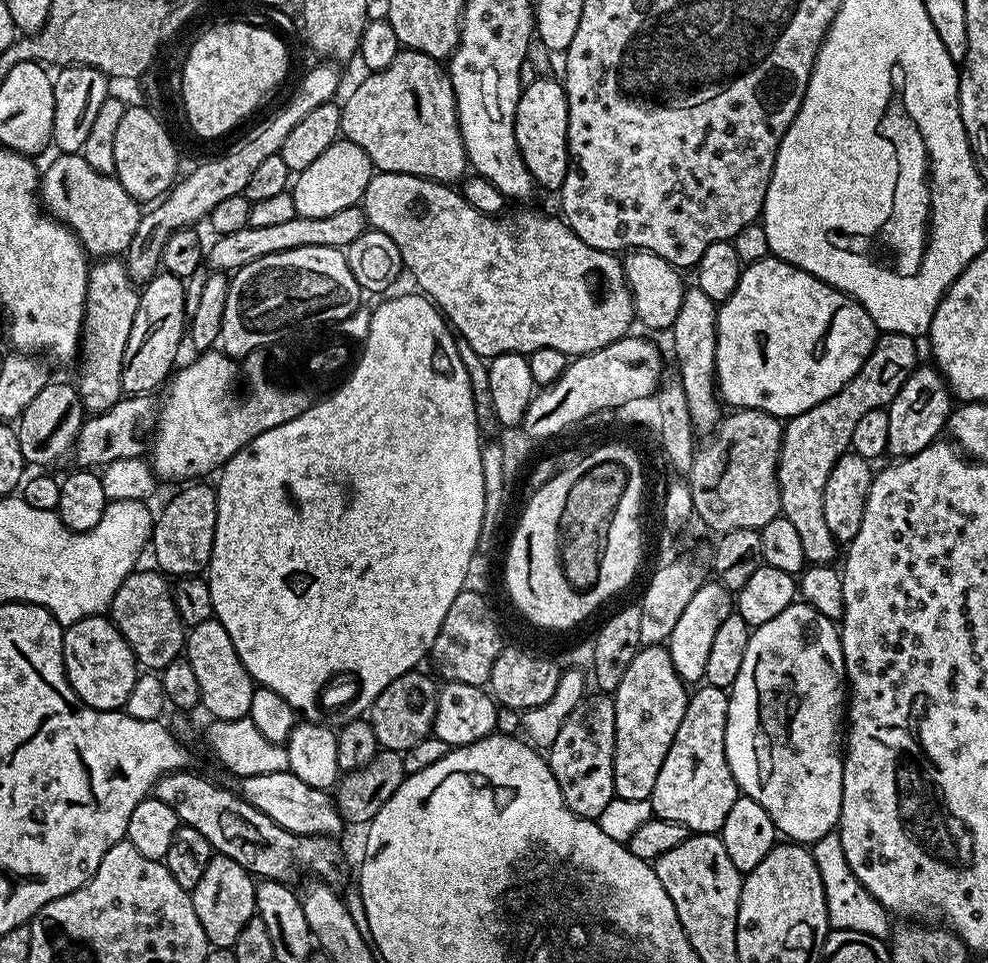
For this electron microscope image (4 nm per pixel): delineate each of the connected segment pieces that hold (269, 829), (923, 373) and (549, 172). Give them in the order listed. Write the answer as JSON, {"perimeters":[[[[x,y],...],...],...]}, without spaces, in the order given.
{"perimeters":[[[[192,770],[171,772],[157,782],[154,799],[166,802],[185,828],[198,830],[206,842],[219,855],[234,858],[253,877],[287,881],[295,868],[313,872],[313,877],[328,882],[340,868],[340,848],[335,839],[326,836],[299,836],[290,830],[282,830],[262,810],[254,810],[250,802],[237,796],[231,787],[219,788],[204,776],[195,776]]],[[[924,366],[917,367],[916,371],[910,374],[910,378],[906,378],[902,390],[898,390],[898,394],[886,409],[890,418],[890,438],[888,439],[887,455],[892,458],[913,456],[918,454],[918,450],[930,446],[939,437],[936,435],[945,431],[948,416],[952,413],[953,407],[954,397],[949,392],[947,383],[939,371],[932,366],[929,366],[929,368],[924,368]]],[[[540,76],[521,89],[518,106],[515,108],[515,141],[519,152],[530,170],[533,181],[552,192],[564,184],[568,169],[569,106],[563,83]]]]}

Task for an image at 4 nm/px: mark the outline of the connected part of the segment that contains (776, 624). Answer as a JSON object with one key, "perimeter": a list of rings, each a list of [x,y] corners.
{"perimeter":[[[794,602],[790,606],[786,606],[786,610],[782,610],[782,614],[770,618],[770,622],[762,622],[762,626],[751,629],[751,633],[752,637],[746,646],[746,658],[742,658],[742,670],[738,670],[738,678],[733,682],[728,698],[728,721],[724,739],[726,758],[736,779],[737,789],[754,802],[758,802],[758,806],[762,806],[762,810],[766,810],[766,814],[770,814],[777,833],[789,841],[811,846],[816,843],[818,838],[822,838],[839,825],[842,810],[842,774],[844,773],[842,725],[846,720],[846,677],[840,633],[833,620],[824,617],[805,602]]]}

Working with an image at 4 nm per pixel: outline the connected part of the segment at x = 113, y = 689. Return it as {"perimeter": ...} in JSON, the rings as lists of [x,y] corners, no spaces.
{"perimeter":[[[104,614],[87,616],[64,628],[64,669],[80,701],[104,712],[125,707],[138,675],[136,655]]]}

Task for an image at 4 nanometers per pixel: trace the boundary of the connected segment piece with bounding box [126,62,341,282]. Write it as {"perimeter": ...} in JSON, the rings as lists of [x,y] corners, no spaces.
{"perimeter":[[[320,62],[317,68],[312,68],[300,80],[300,85],[296,88],[296,93],[289,98],[288,104],[284,104],[273,116],[268,116],[257,128],[252,128],[245,134],[244,140],[236,144],[236,152],[228,152],[225,156],[220,156],[217,160],[208,160],[205,164],[200,164],[188,177],[181,179],[157,203],[155,206],[141,215],[138,222],[138,230],[130,242],[126,253],[126,265],[128,273],[136,282],[147,282],[156,275],[161,267],[160,259],[162,250],[166,246],[166,238],[183,228],[190,228],[199,225],[199,220],[211,217],[215,207],[220,202],[235,195],[241,195],[250,182],[250,174],[259,166],[265,158],[270,158],[270,154],[282,150],[282,142],[286,142],[286,137],[290,135],[290,130],[310,114],[310,110],[315,110],[318,106],[327,104],[337,99],[337,90],[341,73],[331,68],[333,65],[328,62]]]}

